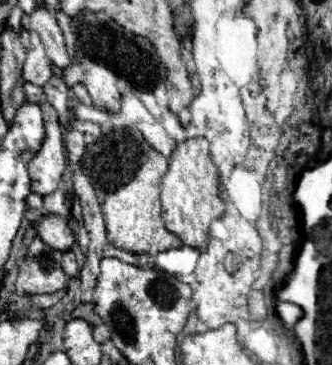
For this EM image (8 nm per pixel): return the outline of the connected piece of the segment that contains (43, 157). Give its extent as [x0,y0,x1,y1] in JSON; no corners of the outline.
[28,101,66,195]

